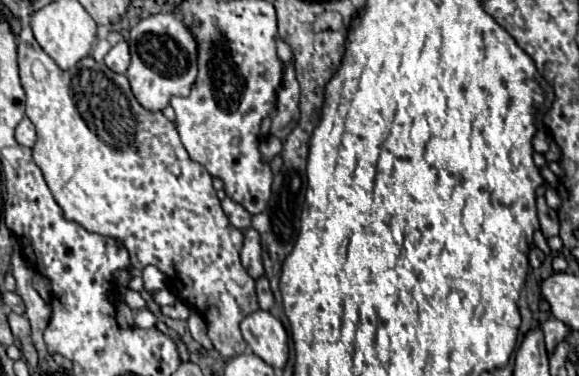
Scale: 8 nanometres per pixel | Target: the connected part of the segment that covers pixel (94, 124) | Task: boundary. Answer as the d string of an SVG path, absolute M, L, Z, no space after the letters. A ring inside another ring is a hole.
M27 19L21 21L21 27L17 59L21 85L27 93L27 117L37 129L33 159L43 171L65 219L79 223L89 233L119 241L129 251L133 269L141 271L147 265L155 265L165 275L173 295L205 319L207 335L221 357L231 359L245 353L247 343L239 331L239 323L245 315L259 309L255 281L239 261L243 231L231 227L207 169L189 159L175 125L161 111L145 111L139 105L125 75L113 73L107 65L95 63L91 57L79 61L69 71L61 71L37 45Z

